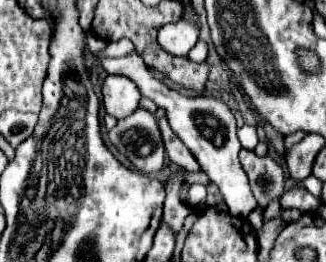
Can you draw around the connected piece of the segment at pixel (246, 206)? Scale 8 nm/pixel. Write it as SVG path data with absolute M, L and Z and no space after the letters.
M131 51L129 55L119 57L119 59L105 59L103 67L109 75L131 77L131 81L139 87L139 91L145 97L153 99L159 107L163 107L167 111L167 121L169 121L173 133L187 145L187 149L193 153L193 157L201 165L201 171L207 173L211 183L215 183L219 187L223 203L227 205L227 209L231 211L233 217L247 217L257 207L257 201L249 189L247 175L239 163L241 143L239 143L237 131L235 131L235 117L221 99L215 99L209 95L191 97L191 95L183 95L183 93L169 89L167 85L163 85L159 79L155 79L149 73L149 67L145 67L145 63L137 51Z

